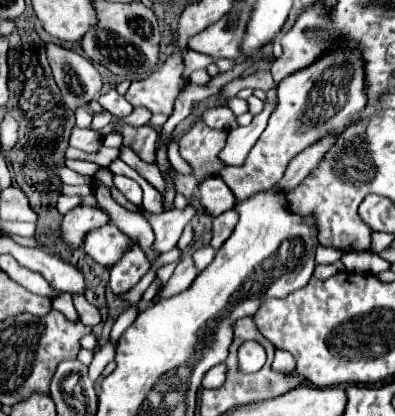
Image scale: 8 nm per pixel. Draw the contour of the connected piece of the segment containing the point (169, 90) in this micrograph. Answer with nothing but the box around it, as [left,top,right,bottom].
[125,53,183,115]

